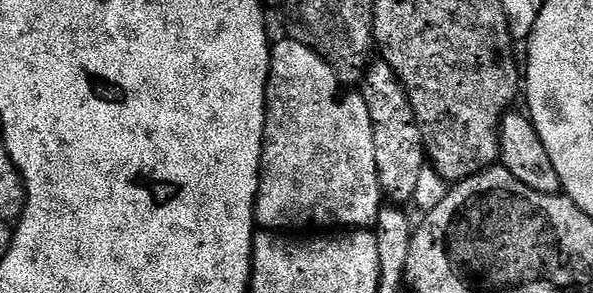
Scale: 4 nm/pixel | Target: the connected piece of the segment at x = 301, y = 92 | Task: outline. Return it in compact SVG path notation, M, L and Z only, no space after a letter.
M290 38L276 39L271 46L271 77L267 80L267 121L255 199L256 225L263 230L331 230L334 224L340 224L343 230L374 229L379 212L385 207L375 157L374 124L363 95L345 90L337 74L309 46Z

